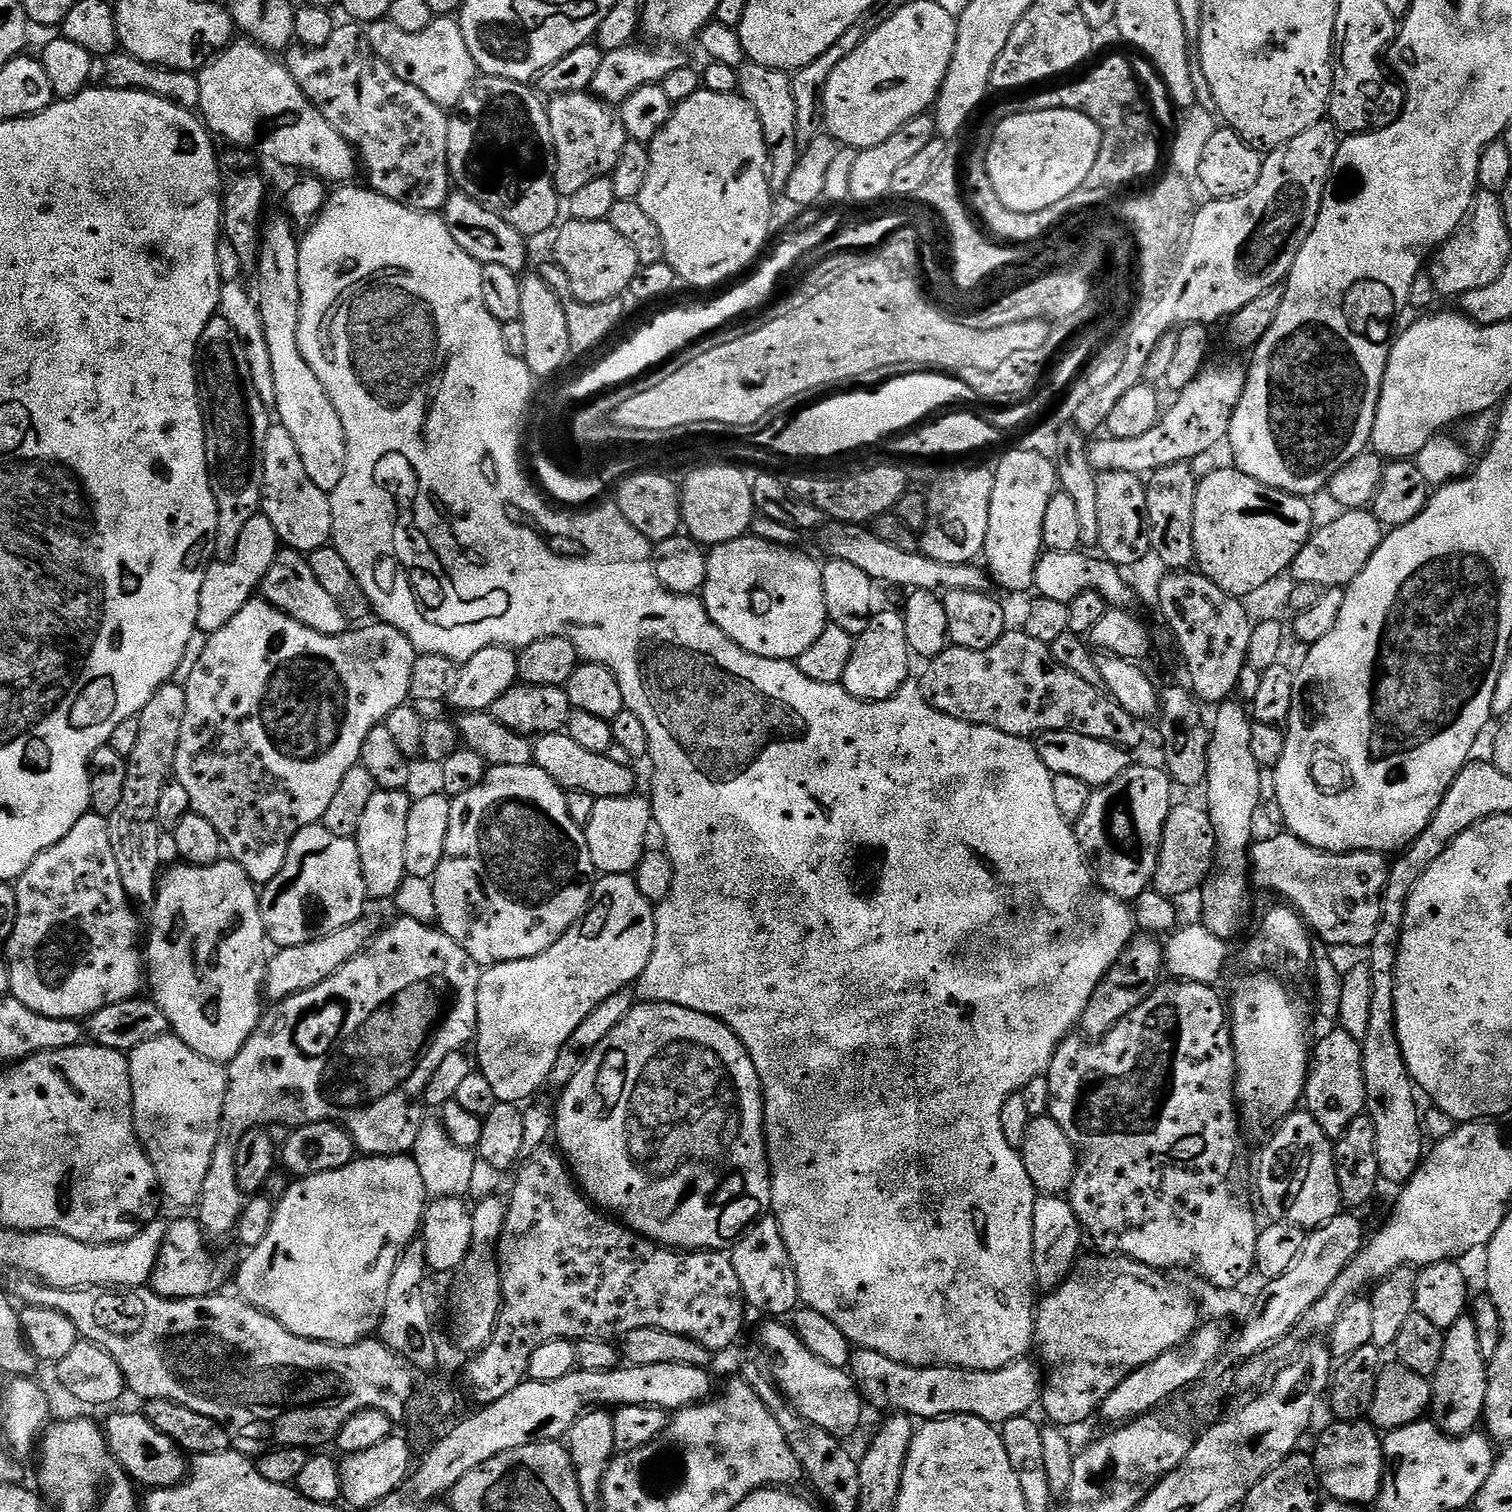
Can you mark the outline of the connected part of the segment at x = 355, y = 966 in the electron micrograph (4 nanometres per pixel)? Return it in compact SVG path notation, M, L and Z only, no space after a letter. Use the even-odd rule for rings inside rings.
M400 916L396 921L389 923L379 934L373 938L372 943L360 952L354 958L350 958L350 962L346 962L338 970L338 974L334 974L330 978L326 978L326 982L318 982L318 986L314 986L310 990L302 990L298 994L294 994L290 998L273 1003L271 1007L265 1011L264 1015L260 1017L260 1025L254 1030L254 1034L246 1042L246 1046L242 1046L242 1050L238 1050L238 1054L234 1059L227 1064L228 1070L228 1085L226 1086L226 1102L222 1106L222 1118L220 1119L220 1133L218 1134L218 1146L214 1146L214 1155L210 1160L210 1171L206 1174L204 1185L202 1185L202 1194L200 1195L200 1202L198 1205L198 1219L201 1228L204 1229L205 1236L209 1241L216 1242L216 1240L224 1240L227 1236L231 1237L236 1231L236 1223L238 1218L244 1212L244 1205L246 1203L246 1194L234 1182L230 1182L230 1173L236 1166L236 1151L238 1150L238 1142L242 1142L244 1135L252 1128L259 1128L261 1126L271 1126L273 1124L287 1124L289 1126L299 1126L301 1124L313 1124L314 1122L332 1121L333 1124L341 1124L347 1132L352 1135L352 1140L356 1143L357 1149L364 1156L402 1156L411 1153L412 1147L418 1142L418 1134L422 1130L422 1126L426 1122L426 1105L424 1101L424 1092L427 1089L428 1083L435 1076L435 1072L439 1070L439 1066L450 1054L456 1051L469 1047L473 1043L476 1034L476 1023L478 1022L478 982L480 981L480 974L482 971L481 965L474 962L474 958L470 958L470 954L466 954L466 950L462 950L462 946L458 946L458 942L454 942L454 938L450 938L439 926L431 924L423 924L422 922L414 922L414 918L409 916Z

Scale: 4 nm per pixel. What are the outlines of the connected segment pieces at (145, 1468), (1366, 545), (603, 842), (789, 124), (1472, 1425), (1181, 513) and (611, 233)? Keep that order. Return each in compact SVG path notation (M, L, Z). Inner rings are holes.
M143 1411L116 1412L109 1418L108 1424L103 1425L103 1429L116 1461L128 1471L137 1485L145 1484L148 1490L173 1488L185 1479L189 1466L185 1453L169 1436L162 1434L162 1430L155 1428Z
M1354 508L1339 513L1329 524L1315 529L1311 538L1298 550L1298 558L1294 558L1290 576L1296 584L1314 582L1314 586L1323 588L1344 588L1352 584L1362 570L1366 570L1366 562L1374 558L1374 550L1384 541L1386 529L1379 518L1371 510Z
M647 795L601 796L594 802L594 812L584 833L594 858L597 873L605 876L626 876L635 873L649 847L648 831L653 831L652 801Z
M751 62L741 63L738 71L740 73L739 95L752 103L758 118L764 123L764 137L770 153L770 179L773 189L787 189L796 165L798 152L796 143L798 106L796 105L795 91L792 88L792 76L777 68Z
M1465 1314L1447 1328L1442 1346L1442 1362L1430 1378L1432 1382L1432 1406L1430 1419L1447 1436L1464 1436L1477 1431L1484 1418L1484 1403L1488 1389L1489 1361L1478 1350L1478 1330L1474 1330L1471 1315Z
M1191 463L1162 466L1147 477L1148 520L1152 523L1152 547L1168 570L1188 570L1196 558L1194 544L1194 498L1198 472Z
M569 219L567 223L561 223L555 233L557 236L554 260L566 270L573 294L582 302L597 304L629 291L632 287L634 274L642 267L638 254L634 254L634 246L630 246L630 242L626 242L626 238L622 238L622 234L618 234L618 230L614 230L614 226L609 224L607 220L586 222L585 220Z

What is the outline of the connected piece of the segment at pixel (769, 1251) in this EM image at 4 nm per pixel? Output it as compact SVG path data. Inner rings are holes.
M761 1216L735 1244L731 1245L730 1255L749 1309L757 1308L760 1312L769 1312L772 1315L769 1317L772 1318L784 1318L787 1312L788 1315L795 1313L800 1304L798 1274L794 1270L790 1250L786 1250L786 1242L782 1238L782 1230L775 1216Z

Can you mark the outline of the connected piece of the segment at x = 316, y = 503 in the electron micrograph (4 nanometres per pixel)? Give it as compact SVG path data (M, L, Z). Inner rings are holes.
M276 422L266 434L264 447L264 499L262 512L274 522L274 528L280 536L281 545L293 552L311 554L325 547L332 538L332 501L329 493L318 490L302 466L298 446L290 438L290 430Z

